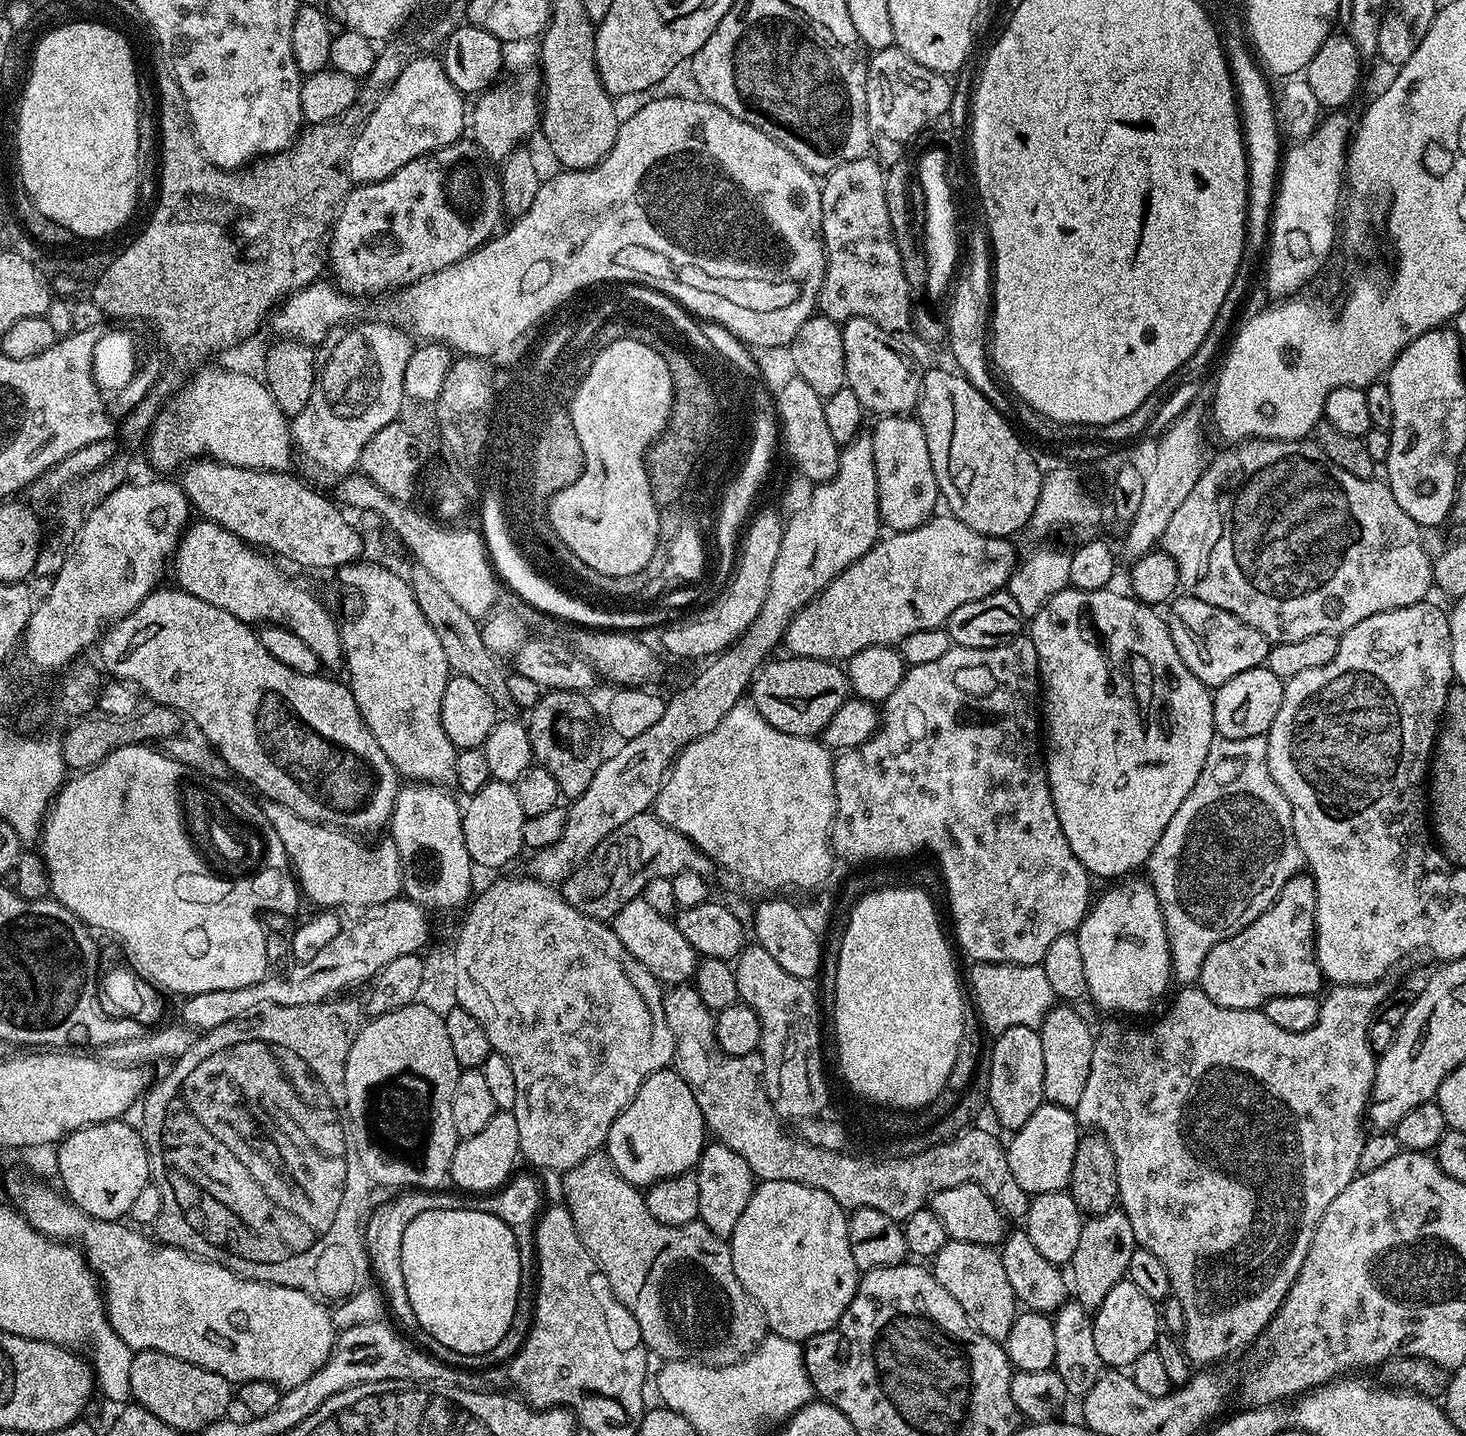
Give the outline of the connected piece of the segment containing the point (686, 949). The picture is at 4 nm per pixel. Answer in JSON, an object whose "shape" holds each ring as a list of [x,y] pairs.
{"shape":[[[642,898],[626,902],[616,916],[610,920],[610,926],[618,934],[618,942],[654,974],[661,985],[675,986],[677,984],[688,984],[695,977],[698,954],[686,938],[682,938],[682,930],[669,917],[658,914]]]}

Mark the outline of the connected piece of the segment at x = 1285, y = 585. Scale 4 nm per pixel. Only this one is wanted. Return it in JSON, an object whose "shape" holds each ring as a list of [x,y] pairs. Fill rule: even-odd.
{"shape":[[[1315,439],[1302,440],[1241,440],[1233,443],[1225,452],[1211,457],[1210,463],[1198,478],[1194,490],[1186,494],[1186,502],[1174,510],[1170,524],[1166,526],[1164,535],[1159,540],[1162,551],[1174,558],[1174,566],[1178,566],[1178,578],[1183,591],[1202,602],[1210,602],[1210,606],[1218,606],[1218,610],[1226,610],[1246,626],[1254,626],[1272,644],[1282,642],[1298,642],[1298,638],[1310,638],[1310,634],[1326,634],[1335,632],[1343,634],[1350,631],[1358,622],[1366,622],[1374,614],[1382,614],[1386,610],[1398,610],[1411,604],[1419,604],[1425,599],[1428,591],[1433,591],[1432,562],[1424,549],[1422,529],[1419,524],[1398,506],[1394,494],[1383,479],[1363,480],[1330,462]]]}

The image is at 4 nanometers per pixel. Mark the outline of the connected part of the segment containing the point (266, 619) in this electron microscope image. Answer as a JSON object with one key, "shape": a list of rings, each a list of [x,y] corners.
{"shape":[[[213,520],[197,521],[185,528],[174,553],[175,583],[181,590],[210,602],[210,606],[218,606],[218,610],[226,610],[226,614],[234,614],[243,624],[290,630],[290,634],[306,642],[325,669],[339,669],[344,663],[340,624],[328,613],[327,606],[310,589],[291,580],[271,555],[239,540]]]}

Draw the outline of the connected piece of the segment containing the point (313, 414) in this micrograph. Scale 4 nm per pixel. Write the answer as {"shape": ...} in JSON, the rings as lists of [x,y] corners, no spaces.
{"shape":[[[383,319],[368,320],[365,324],[352,322],[347,326],[332,329],[319,349],[319,364],[316,374],[314,394],[310,394],[310,402],[306,402],[306,410],[302,414],[291,417],[292,443],[295,451],[304,459],[304,464],[316,476],[324,480],[339,481],[345,476],[353,475],[360,463],[362,446],[382,430],[382,426],[397,423],[400,407],[406,404],[404,395],[404,379],[406,378],[406,362],[410,362],[410,354],[414,340],[403,328]]]}

